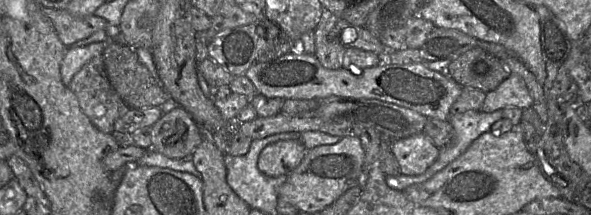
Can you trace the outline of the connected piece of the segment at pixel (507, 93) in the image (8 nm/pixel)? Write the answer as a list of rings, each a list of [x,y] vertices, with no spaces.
[[[511,73],[496,89],[486,93],[481,112],[489,113],[508,107],[528,109],[532,104],[533,98],[524,79]]]

